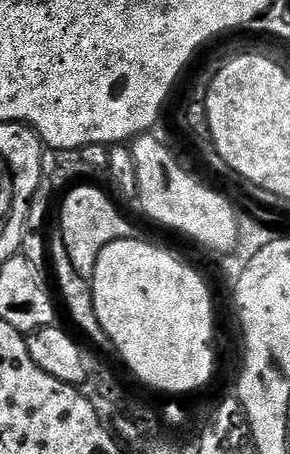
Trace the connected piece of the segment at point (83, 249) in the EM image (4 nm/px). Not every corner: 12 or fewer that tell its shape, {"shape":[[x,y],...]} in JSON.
{"shape":[[101,189],[64,198],[57,234],[77,274],[91,281],[109,242],[134,226]]}

